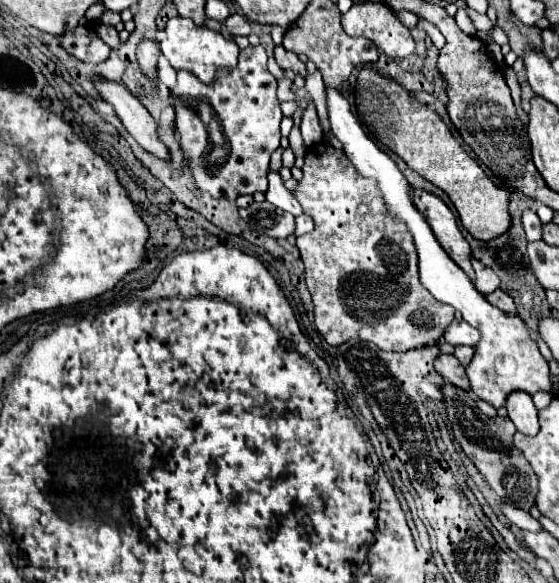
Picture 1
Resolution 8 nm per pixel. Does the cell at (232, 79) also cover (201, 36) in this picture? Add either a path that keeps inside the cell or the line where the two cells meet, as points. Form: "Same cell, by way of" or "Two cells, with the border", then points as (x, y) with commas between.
Two cells, with the border (176, 70), (187, 70), (187, 72), (194, 74), (201, 82), (210, 84), (215, 81), (218, 69), (233, 69), (238, 64), (238, 57), (241, 51)

